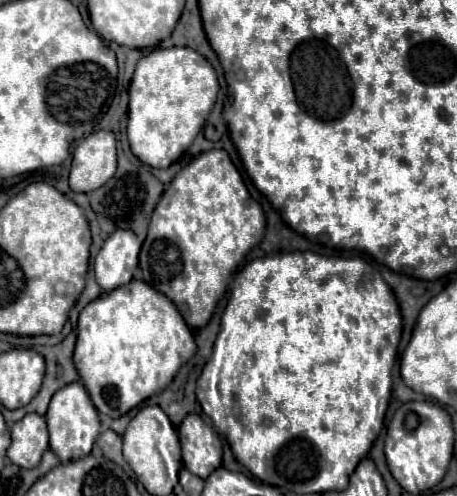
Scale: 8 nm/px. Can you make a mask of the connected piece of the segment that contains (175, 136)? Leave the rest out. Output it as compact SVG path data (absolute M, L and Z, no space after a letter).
M155 48L137 62L129 88L127 138L131 152L147 166L169 168L203 128L219 92L219 80L199 52L191 48Z

